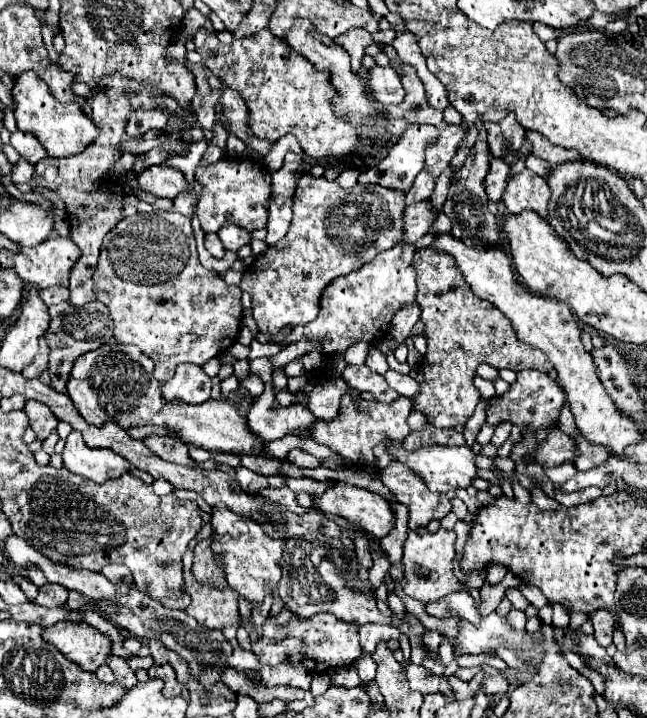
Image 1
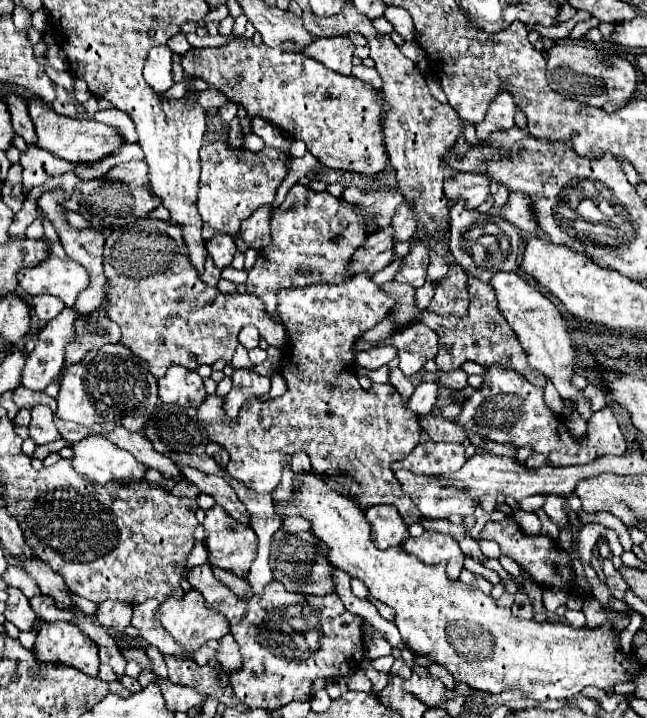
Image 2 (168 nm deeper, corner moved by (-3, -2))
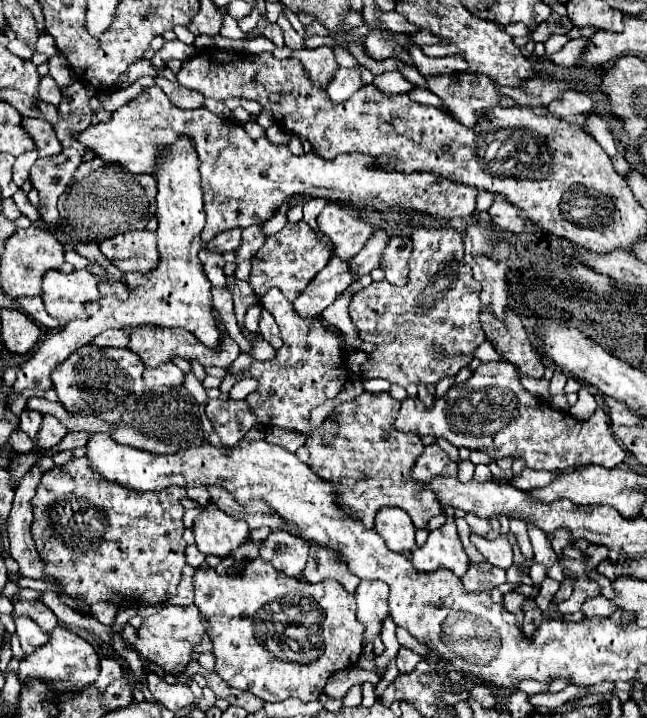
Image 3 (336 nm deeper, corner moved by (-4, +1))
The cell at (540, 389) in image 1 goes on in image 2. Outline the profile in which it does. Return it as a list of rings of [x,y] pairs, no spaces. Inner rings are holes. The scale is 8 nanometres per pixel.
[[[504,365],[486,367],[482,387],[462,403],[462,413],[458,415],[456,423],[466,431],[474,431],[496,443],[512,443],[518,449],[530,445],[532,453],[542,453],[554,467],[590,463],[600,455],[624,455],[626,451],[626,439],[610,407],[604,407],[591,416],[585,437],[578,442],[569,435],[569,429],[561,418],[544,403],[542,389],[528,383],[518,371]]]

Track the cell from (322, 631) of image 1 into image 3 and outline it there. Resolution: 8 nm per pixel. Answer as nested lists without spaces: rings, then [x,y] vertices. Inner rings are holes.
[[[257,558],[257,564],[249,562],[245,566],[245,570],[241,574],[231,574],[231,576],[221,576],[217,574],[213,568],[197,568],[195,570],[195,576],[193,576],[193,590],[195,590],[195,604],[197,608],[203,612],[203,616],[209,620],[211,624],[211,630],[207,630],[209,638],[213,640],[213,654],[217,656],[217,666],[215,666],[215,672],[233,688],[239,688],[239,690],[247,690],[251,694],[255,694],[257,698],[265,700],[265,702],[279,702],[279,700],[285,700],[285,698],[301,698],[303,702],[309,702],[309,700],[317,700],[317,696],[323,692],[323,686],[327,684],[329,676],[337,670],[345,670],[349,666],[355,666],[361,658],[361,650],[363,650],[363,626],[357,622],[357,616],[355,616],[355,598],[349,596],[343,586],[339,586],[339,582],[335,580],[327,580],[327,582],[319,582],[319,584],[311,584],[311,582],[299,582],[297,578],[287,578],[285,574],[279,574],[269,562],[263,562],[261,558]]]

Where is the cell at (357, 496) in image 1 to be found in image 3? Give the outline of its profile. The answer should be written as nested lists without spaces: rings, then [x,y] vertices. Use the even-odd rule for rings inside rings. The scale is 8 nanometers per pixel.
[[[381,508],[375,518],[375,530],[395,552],[411,552],[415,548],[415,526],[409,514],[399,508]]]

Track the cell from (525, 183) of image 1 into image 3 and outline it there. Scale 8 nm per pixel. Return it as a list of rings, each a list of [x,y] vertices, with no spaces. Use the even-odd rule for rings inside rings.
[[[495,198],[495,202],[489,208],[489,214],[493,222],[511,232],[519,232],[519,224],[525,224],[525,218],[519,214],[519,210],[505,198]]]

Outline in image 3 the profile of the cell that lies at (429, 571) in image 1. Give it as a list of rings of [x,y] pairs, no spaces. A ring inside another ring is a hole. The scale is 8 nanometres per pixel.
[[[447,518],[441,528],[431,530],[427,542],[411,552],[411,562],[421,572],[431,572],[439,566],[445,566],[457,576],[463,576],[469,568],[469,556],[459,542],[455,518]]]

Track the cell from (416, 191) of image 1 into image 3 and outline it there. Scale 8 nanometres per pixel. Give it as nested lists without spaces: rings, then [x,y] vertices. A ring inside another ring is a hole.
[[[377,230],[377,232],[373,234],[373,238],[367,242],[367,246],[351,260],[353,270],[359,270],[359,276],[365,276],[365,274],[369,274],[373,268],[379,268],[381,256],[383,256],[383,248],[387,246],[389,240],[391,240],[389,232]]]

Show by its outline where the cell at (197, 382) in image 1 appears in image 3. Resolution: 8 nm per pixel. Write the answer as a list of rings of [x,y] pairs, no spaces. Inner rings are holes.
[[[167,362],[159,368],[145,368],[145,372],[143,372],[143,380],[149,390],[181,388],[183,378],[185,378],[185,374],[173,362]]]

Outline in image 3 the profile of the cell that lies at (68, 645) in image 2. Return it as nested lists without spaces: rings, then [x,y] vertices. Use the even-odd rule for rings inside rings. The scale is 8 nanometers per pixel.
[[[57,626],[51,634],[49,634],[49,642],[39,646],[33,654],[25,656],[25,660],[19,666],[19,680],[25,682],[27,678],[37,678],[47,682],[49,686],[53,686],[55,690],[81,690],[83,686],[93,684],[99,678],[99,656],[93,650],[93,646],[83,640],[81,636],[77,636],[75,632]]]

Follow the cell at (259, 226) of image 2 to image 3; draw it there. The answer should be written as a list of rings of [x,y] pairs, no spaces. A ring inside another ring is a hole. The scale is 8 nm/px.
[[[225,230],[223,234],[217,234],[207,244],[207,248],[209,250],[219,250],[219,252],[231,252],[231,250],[239,248],[239,244],[241,244],[241,232],[243,230]]]

